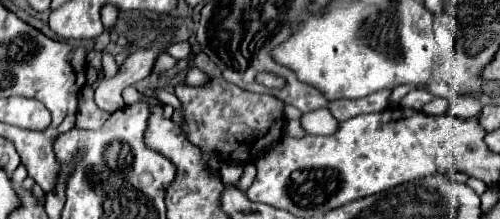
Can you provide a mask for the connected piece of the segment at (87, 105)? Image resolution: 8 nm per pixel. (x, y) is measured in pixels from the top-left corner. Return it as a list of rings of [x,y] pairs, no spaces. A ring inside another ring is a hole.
[[[85,86],[81,90],[81,96],[79,96],[79,110],[77,110],[77,122],[75,126],[81,128],[81,130],[95,130],[103,124],[103,120],[109,118],[107,112],[103,112],[95,100],[93,100],[93,88],[91,86]]]

